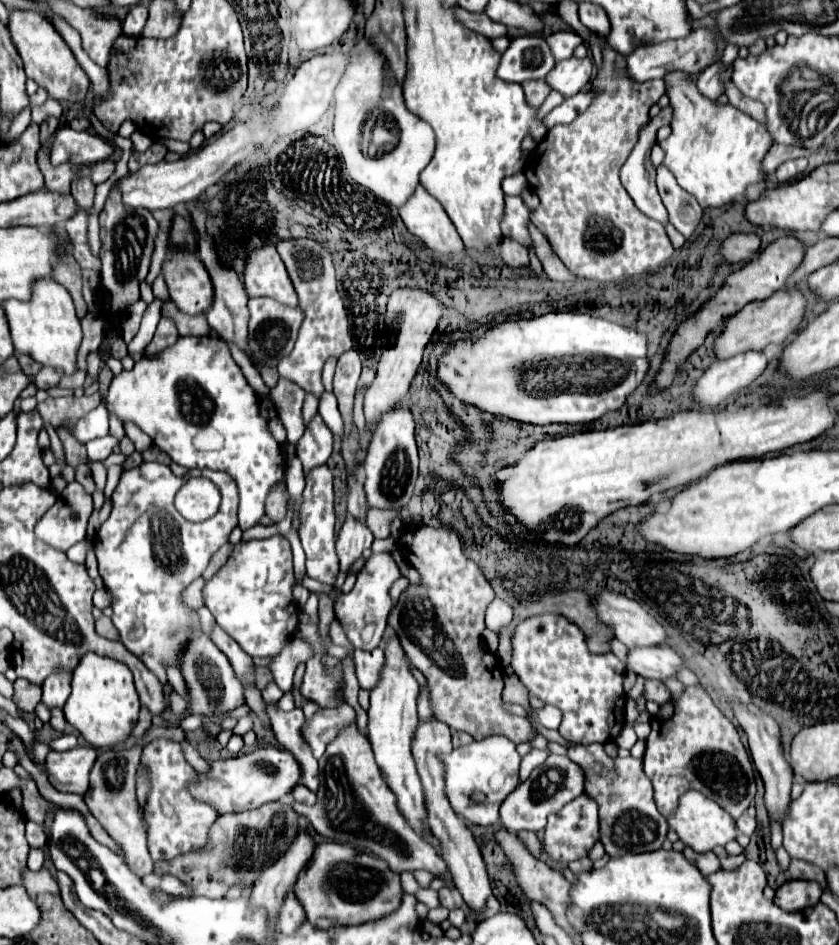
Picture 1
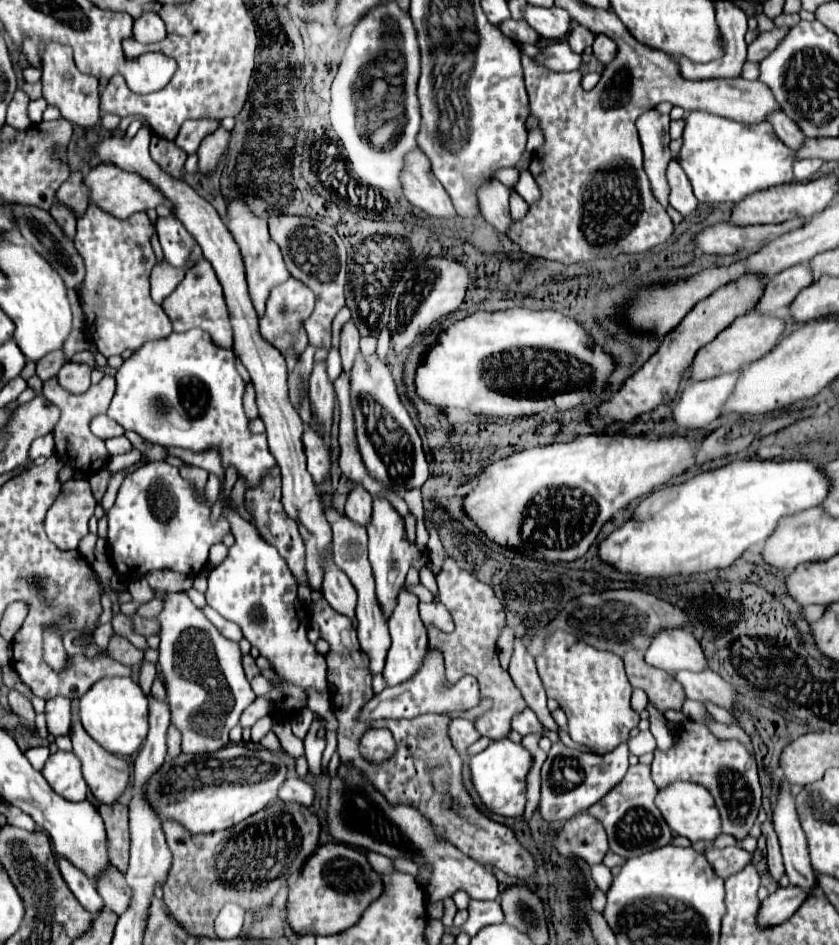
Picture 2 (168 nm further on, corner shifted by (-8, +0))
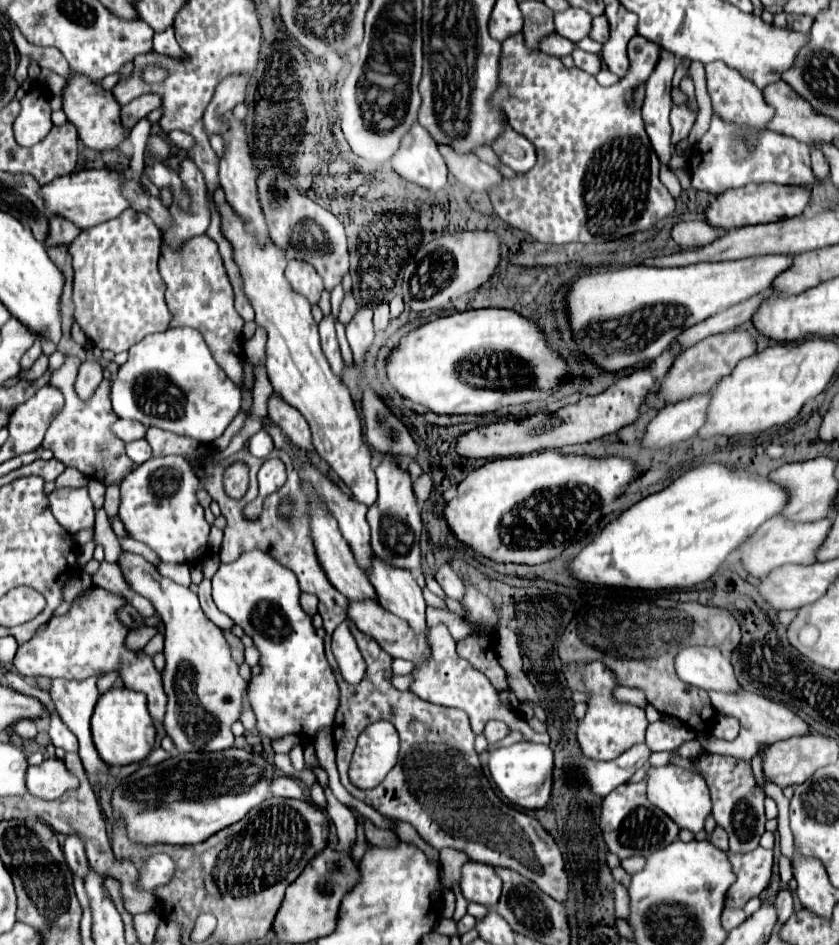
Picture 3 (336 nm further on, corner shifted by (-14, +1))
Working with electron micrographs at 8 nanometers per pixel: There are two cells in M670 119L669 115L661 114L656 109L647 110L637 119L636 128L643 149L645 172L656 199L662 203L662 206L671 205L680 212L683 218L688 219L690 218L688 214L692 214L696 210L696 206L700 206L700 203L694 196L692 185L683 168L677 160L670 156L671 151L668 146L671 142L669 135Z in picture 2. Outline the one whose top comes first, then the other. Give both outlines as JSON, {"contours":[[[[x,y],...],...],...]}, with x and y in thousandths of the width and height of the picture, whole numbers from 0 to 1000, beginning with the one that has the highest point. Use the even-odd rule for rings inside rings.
{"contours":[[[[771,116],[759,126],[758,135],[766,158],[766,172],[782,211],[797,218],[797,197],[794,179],[801,168],[797,152],[797,122],[784,116]]],[[[803,168],[799,169],[794,184],[794,192],[797,197],[797,217],[810,224],[814,231],[822,231],[820,226],[825,226],[830,222],[830,218],[834,218],[834,215],[827,207],[820,186],[808,170]]]]}

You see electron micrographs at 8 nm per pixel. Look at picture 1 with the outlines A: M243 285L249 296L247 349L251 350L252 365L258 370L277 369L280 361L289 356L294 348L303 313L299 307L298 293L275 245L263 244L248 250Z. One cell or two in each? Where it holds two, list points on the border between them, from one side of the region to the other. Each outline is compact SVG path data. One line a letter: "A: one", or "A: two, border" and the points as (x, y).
A: two, border (249, 298), (266, 296), (285, 305), (298, 307)

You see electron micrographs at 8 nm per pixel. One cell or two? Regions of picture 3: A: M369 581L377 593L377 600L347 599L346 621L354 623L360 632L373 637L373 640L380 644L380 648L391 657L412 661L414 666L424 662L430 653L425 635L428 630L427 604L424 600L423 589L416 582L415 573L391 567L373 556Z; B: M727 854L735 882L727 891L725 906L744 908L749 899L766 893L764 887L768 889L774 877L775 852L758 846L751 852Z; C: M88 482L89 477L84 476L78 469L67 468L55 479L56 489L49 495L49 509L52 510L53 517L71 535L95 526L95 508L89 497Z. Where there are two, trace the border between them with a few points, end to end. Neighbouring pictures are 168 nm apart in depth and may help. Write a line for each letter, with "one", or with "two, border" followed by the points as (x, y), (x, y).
A: two, border (376, 601), (390, 613), (400, 618), (414, 633), (424, 633)
B: one
C: two, border (86, 486), (59, 486), (56, 488)

